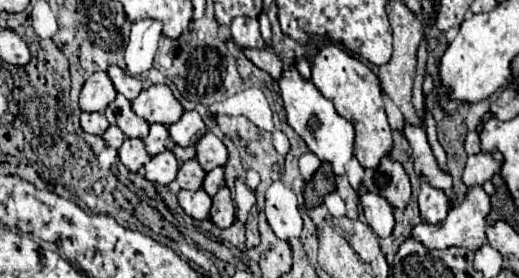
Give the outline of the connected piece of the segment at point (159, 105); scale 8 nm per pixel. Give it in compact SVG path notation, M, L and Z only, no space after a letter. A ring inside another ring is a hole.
M150 85L132 101L132 109L148 123L164 125L176 123L184 113L184 107L174 97L168 85Z

